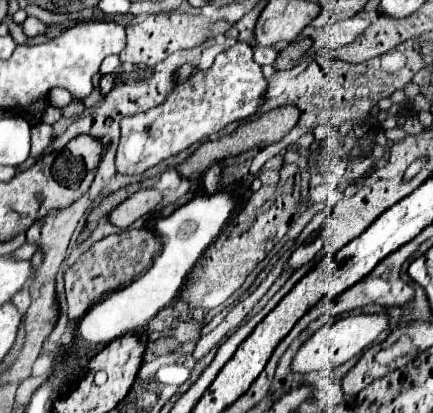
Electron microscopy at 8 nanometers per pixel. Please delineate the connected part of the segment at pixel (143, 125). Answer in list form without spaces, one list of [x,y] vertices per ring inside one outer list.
[[[237,43],[217,55],[211,69],[197,71],[187,81],[179,83],[161,107],[121,119],[121,141],[115,161],[117,171],[125,175],[141,175],[189,145],[219,133],[229,123],[253,115],[263,101],[265,89],[267,79],[261,73],[261,65],[253,61],[251,45]]]

